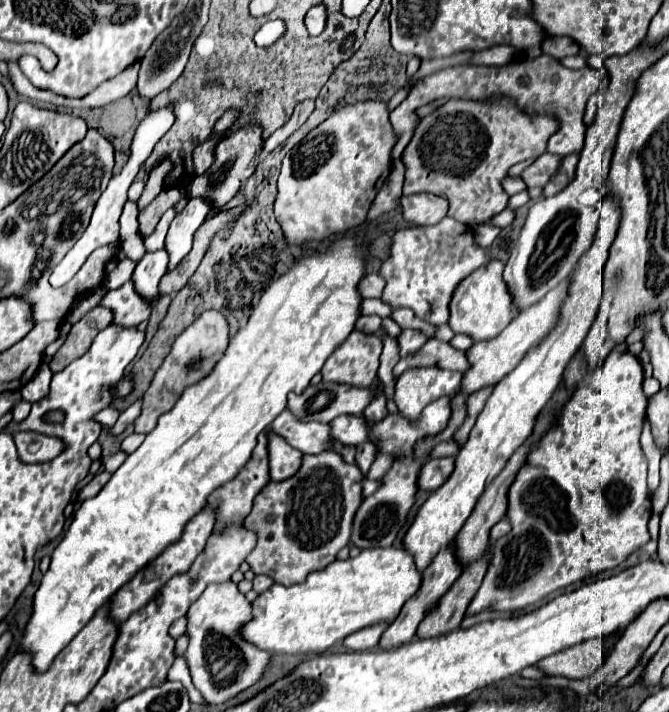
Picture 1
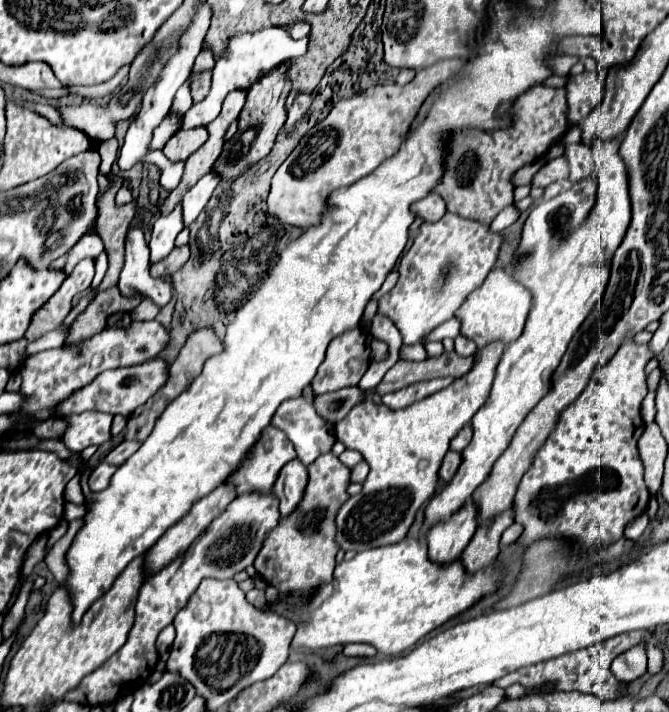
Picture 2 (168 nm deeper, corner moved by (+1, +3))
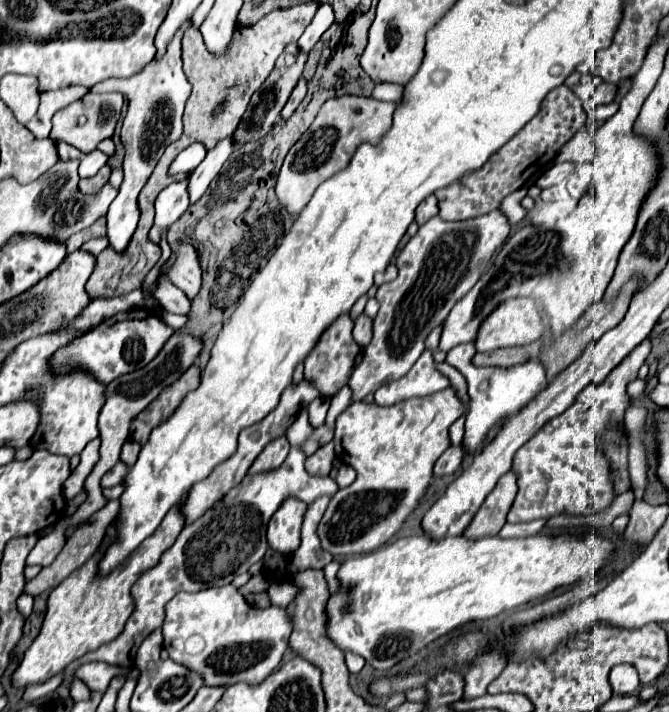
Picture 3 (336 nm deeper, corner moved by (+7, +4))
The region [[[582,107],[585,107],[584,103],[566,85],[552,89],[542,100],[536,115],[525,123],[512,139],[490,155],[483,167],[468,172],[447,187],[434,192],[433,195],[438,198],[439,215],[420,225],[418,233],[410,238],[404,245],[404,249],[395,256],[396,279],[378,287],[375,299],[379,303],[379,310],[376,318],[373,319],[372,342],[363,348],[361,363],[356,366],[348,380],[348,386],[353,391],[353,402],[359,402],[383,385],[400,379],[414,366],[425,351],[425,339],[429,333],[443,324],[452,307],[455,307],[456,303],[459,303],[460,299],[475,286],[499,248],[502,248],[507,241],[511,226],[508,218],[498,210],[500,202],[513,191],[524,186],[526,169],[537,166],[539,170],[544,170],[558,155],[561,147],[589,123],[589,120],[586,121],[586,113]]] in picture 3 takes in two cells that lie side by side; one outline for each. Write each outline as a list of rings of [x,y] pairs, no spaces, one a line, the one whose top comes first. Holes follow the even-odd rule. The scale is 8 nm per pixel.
[[[564,84],[549,91],[536,115],[512,139],[490,155],[483,167],[468,172],[434,192],[433,195],[438,198],[439,217],[447,221],[465,221],[498,210],[506,196],[524,186],[526,169],[537,166],[539,170],[544,170],[558,155],[561,147],[589,123],[582,107],[585,107],[584,103]]]
[[[499,210],[465,221],[447,221],[436,215],[419,227],[418,233],[410,238],[404,249],[394,258],[396,279],[378,287],[375,299],[379,303],[379,310],[373,319],[372,342],[363,348],[361,363],[356,366],[348,380],[348,386],[353,391],[353,402],[361,401],[369,393],[375,393],[383,385],[400,379],[410,371],[425,351],[425,339],[429,333],[443,324],[452,307],[475,286],[499,248],[504,246],[511,230],[508,218]]]

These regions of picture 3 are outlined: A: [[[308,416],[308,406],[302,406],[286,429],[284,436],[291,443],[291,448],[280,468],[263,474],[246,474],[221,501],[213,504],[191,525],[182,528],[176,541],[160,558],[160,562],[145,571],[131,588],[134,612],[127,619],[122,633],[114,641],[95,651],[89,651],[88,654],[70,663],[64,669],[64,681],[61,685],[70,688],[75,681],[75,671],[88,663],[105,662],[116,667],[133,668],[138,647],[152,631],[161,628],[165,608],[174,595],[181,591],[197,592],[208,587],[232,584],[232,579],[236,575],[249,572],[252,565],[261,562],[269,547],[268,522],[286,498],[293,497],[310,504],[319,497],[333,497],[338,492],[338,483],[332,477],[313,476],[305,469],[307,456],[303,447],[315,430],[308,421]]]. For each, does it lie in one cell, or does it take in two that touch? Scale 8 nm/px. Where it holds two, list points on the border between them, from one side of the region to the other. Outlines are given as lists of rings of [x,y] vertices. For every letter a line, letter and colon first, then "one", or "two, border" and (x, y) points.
A: one

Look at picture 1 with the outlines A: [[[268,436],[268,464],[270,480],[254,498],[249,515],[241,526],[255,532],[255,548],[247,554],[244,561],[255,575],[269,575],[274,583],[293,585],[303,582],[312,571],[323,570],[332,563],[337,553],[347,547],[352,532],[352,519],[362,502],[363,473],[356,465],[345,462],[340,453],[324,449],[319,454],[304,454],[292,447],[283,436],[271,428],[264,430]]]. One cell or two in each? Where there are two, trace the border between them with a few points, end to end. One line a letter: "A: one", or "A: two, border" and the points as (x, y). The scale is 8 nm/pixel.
A: two, border (304, 454), (301, 457), (298, 468), (292, 475), (281, 481), (270, 480)

